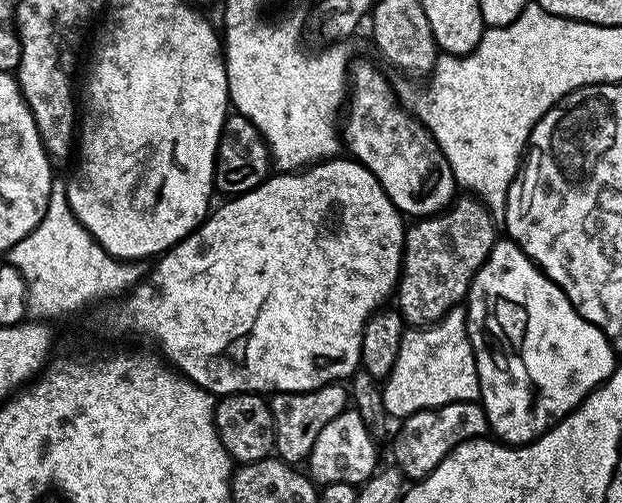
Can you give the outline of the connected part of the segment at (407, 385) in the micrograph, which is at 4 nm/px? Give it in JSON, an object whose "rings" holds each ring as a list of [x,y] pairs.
{"rings":[[[454,306],[432,326],[404,330],[397,361],[385,379],[382,393],[384,409],[393,419],[402,419],[415,414],[417,410],[445,406],[451,402],[478,400],[480,379],[468,335],[466,306]]]}

